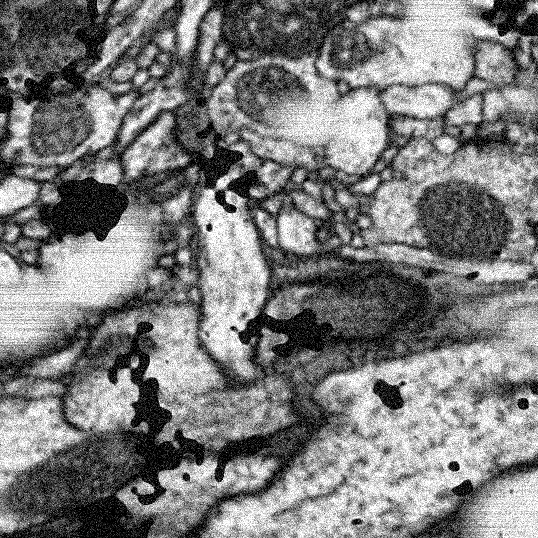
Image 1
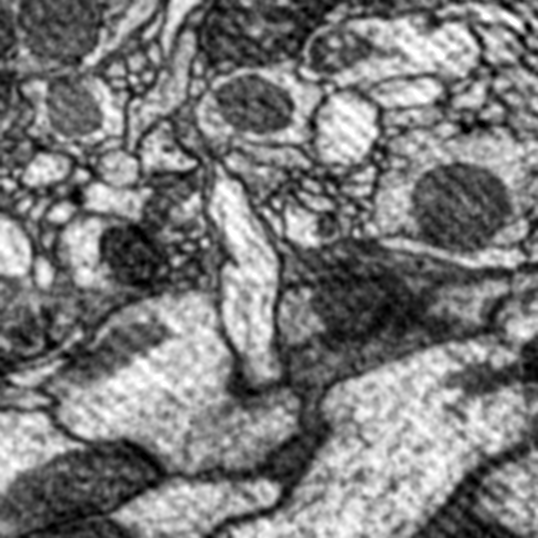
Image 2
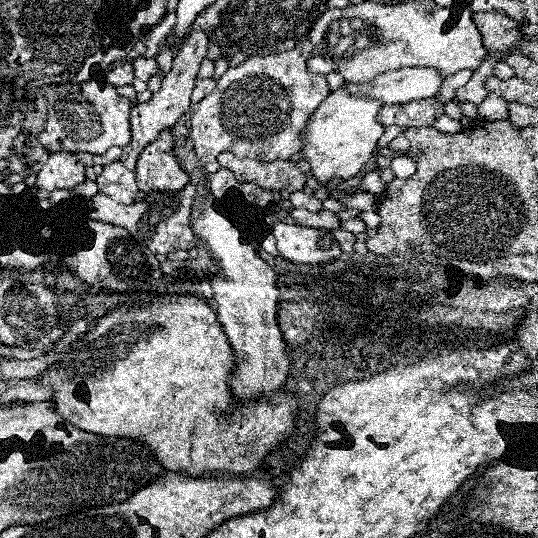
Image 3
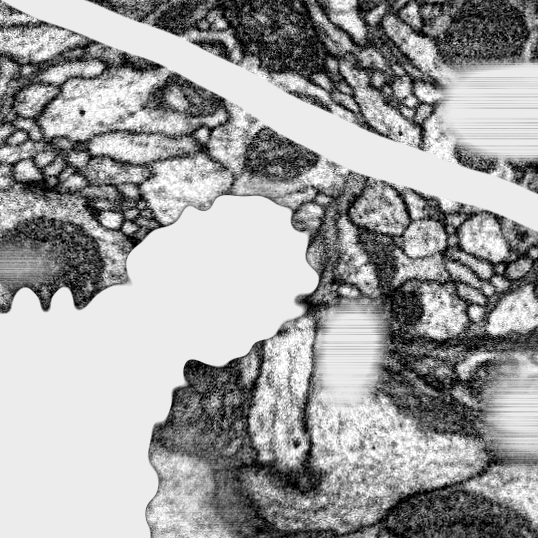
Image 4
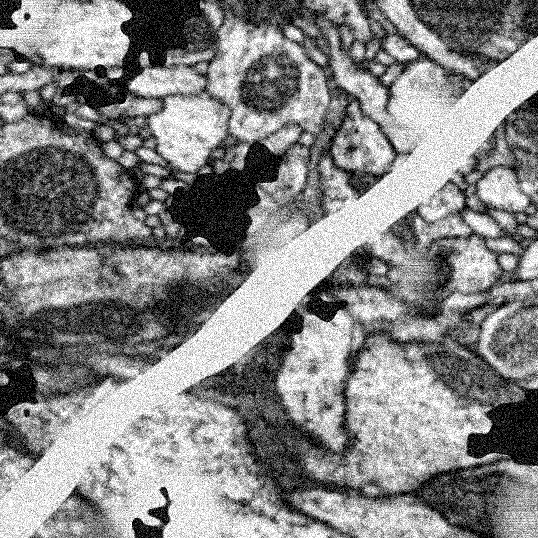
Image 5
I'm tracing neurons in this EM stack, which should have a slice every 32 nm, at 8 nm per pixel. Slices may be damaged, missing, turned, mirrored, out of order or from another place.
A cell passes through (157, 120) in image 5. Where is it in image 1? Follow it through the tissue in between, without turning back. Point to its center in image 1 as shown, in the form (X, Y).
(360, 128)

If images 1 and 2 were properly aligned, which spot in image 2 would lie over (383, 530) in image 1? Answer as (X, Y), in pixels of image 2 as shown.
(387, 533)

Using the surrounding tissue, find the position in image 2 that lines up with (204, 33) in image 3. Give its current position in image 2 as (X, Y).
(192, 36)

